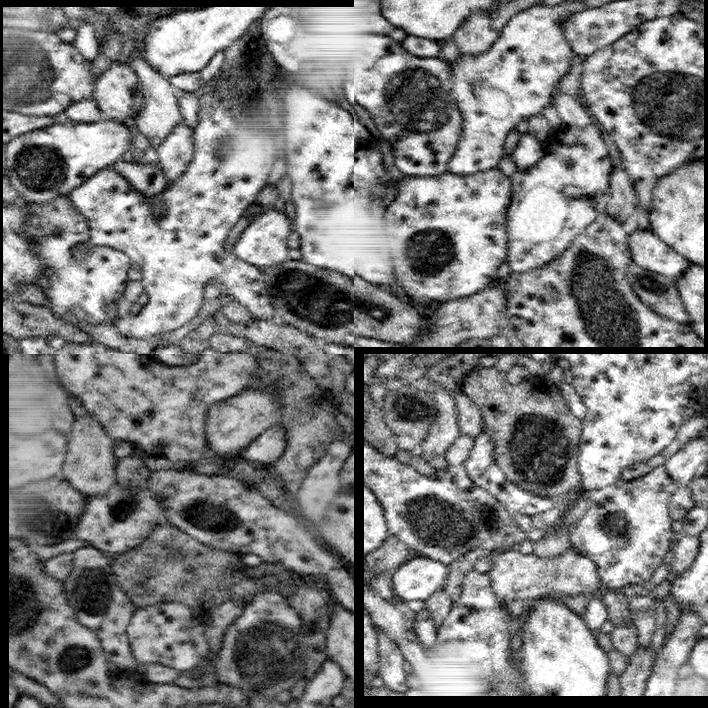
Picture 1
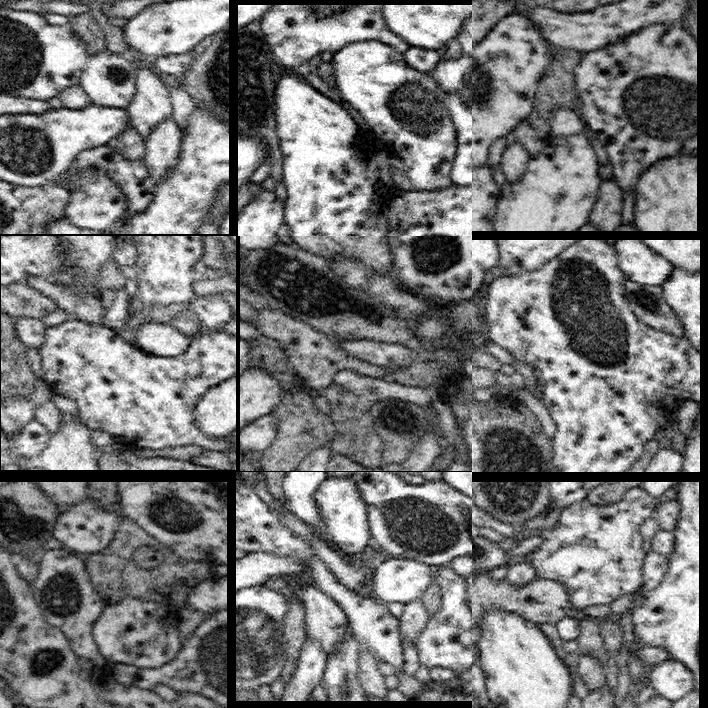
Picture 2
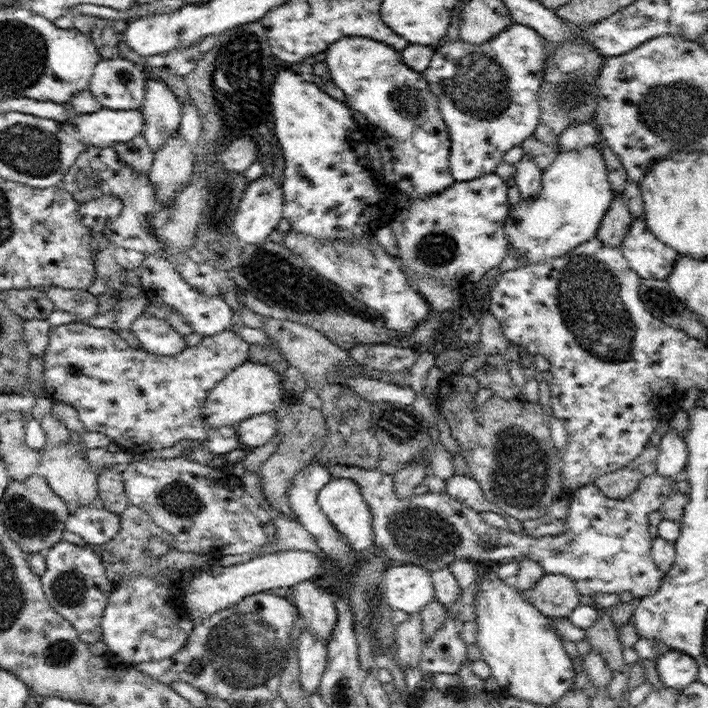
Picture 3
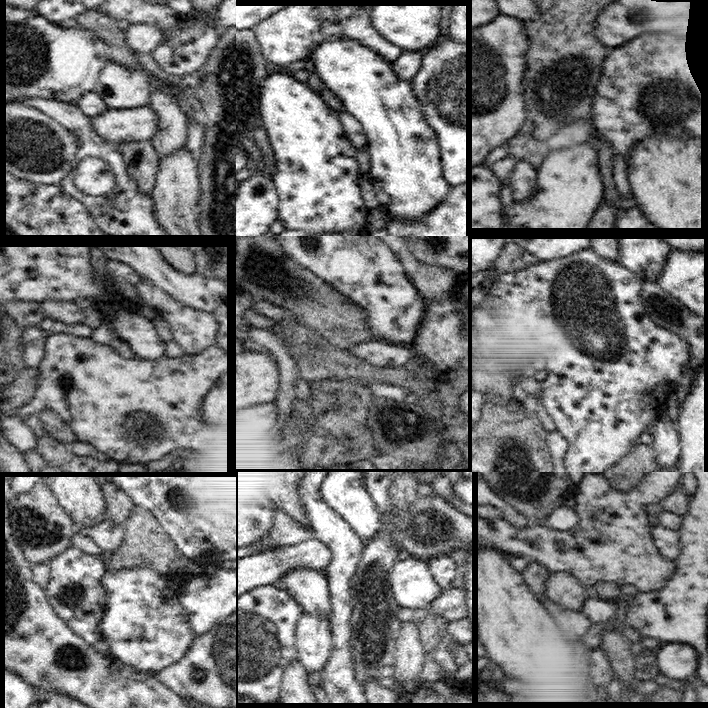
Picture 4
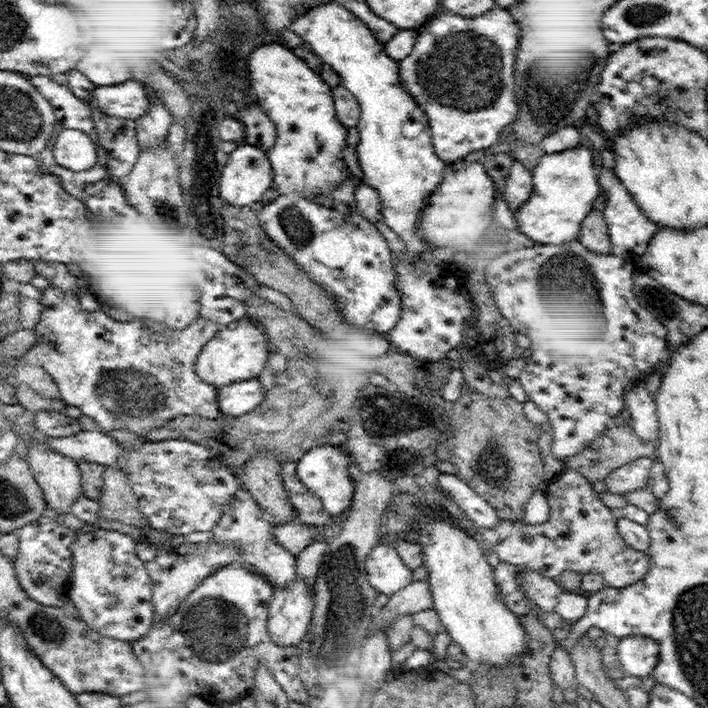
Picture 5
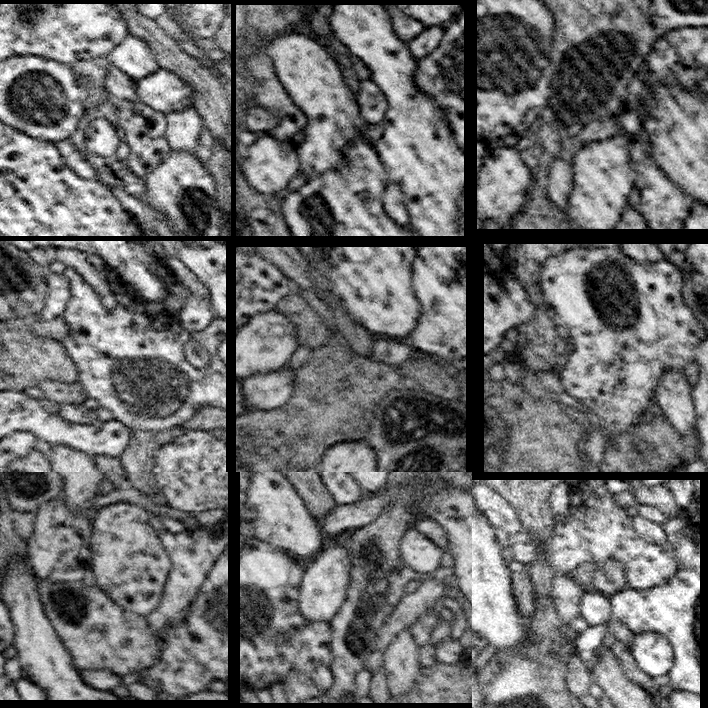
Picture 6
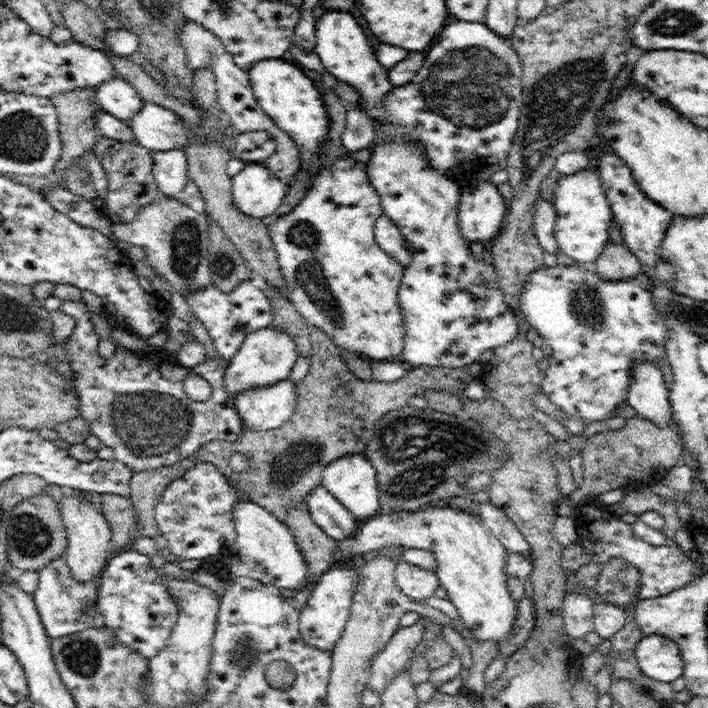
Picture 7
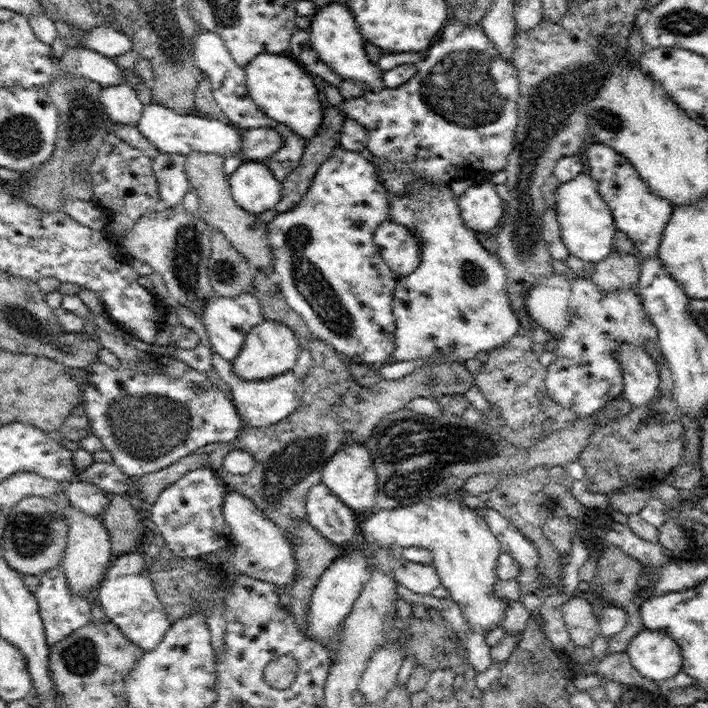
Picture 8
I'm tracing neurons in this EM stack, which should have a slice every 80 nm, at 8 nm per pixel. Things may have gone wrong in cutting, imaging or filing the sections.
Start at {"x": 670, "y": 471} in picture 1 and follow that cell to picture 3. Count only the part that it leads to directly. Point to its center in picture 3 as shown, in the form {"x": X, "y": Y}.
{"x": 673, "y": 452}

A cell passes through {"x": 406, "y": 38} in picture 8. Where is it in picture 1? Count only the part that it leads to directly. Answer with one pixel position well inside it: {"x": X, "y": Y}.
{"x": 431, "y": 2}

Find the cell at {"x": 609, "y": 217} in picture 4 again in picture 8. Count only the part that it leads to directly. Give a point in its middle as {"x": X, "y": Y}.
{"x": 619, "y": 272}

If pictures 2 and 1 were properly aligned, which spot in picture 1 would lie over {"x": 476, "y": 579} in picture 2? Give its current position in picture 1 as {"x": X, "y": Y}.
{"x": 507, "y": 559}

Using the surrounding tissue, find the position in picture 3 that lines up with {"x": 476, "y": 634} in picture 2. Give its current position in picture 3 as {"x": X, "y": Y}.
{"x": 486, "y": 625}

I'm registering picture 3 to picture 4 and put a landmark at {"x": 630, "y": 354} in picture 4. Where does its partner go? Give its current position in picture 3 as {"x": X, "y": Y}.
{"x": 634, "y": 351}

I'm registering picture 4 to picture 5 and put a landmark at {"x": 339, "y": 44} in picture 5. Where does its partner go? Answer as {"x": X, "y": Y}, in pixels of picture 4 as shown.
{"x": 342, "y": 69}

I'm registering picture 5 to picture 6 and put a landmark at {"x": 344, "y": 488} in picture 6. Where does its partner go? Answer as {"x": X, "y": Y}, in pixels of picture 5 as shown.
{"x": 312, "y": 504}

